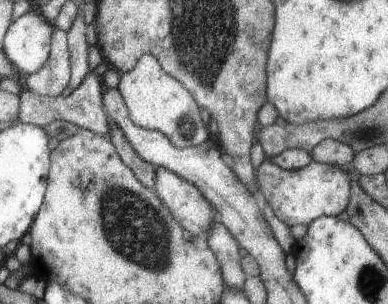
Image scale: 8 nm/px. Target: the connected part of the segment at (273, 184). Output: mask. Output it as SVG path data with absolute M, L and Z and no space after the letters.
M265 158L256 180L259 191L267 198L275 215L290 227L295 224L309 225L321 216L337 216L350 203L351 184L355 177L351 168L324 164L314 159L305 168L284 170Z

